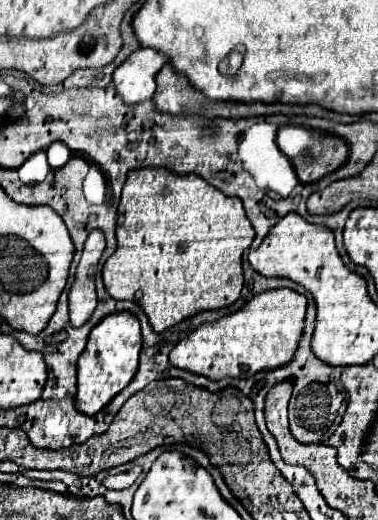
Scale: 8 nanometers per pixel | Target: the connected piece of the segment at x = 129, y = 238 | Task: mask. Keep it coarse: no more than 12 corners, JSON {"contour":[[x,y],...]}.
{"contour":[[132,169],[102,269],[162,333],[228,307],[254,229],[194,173]]}

